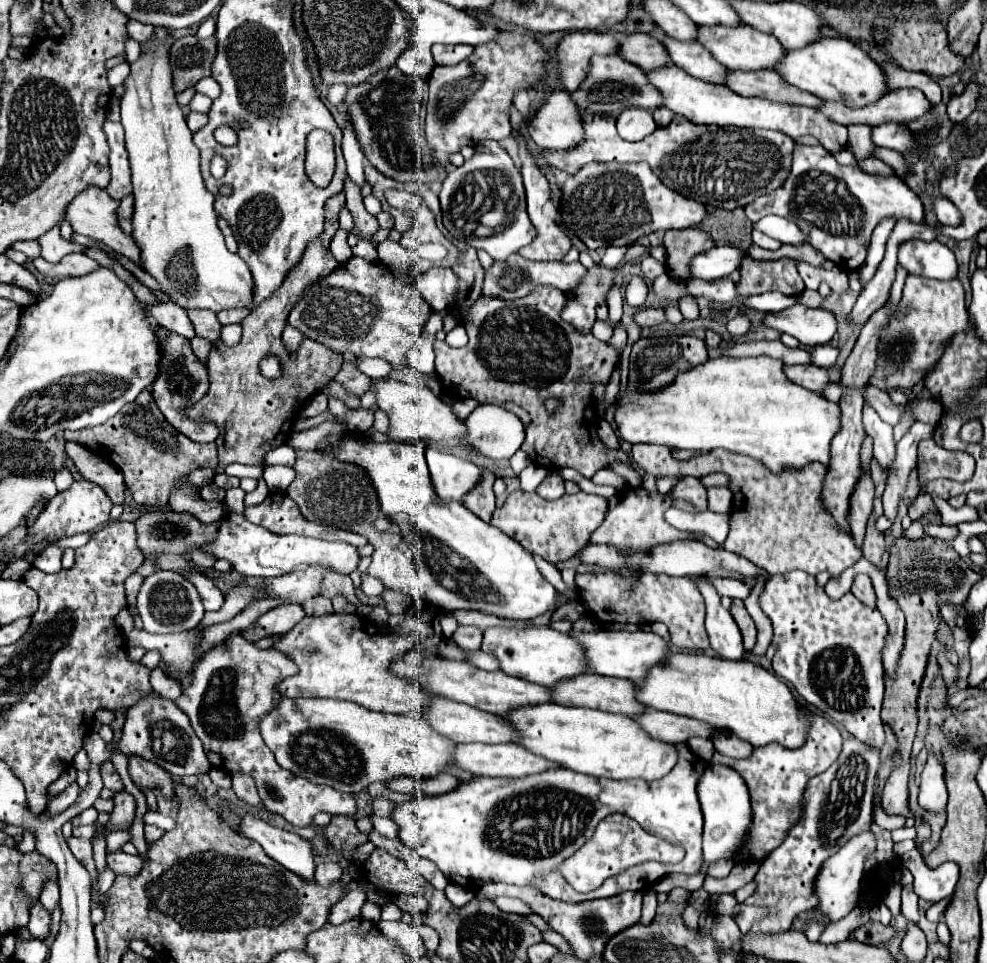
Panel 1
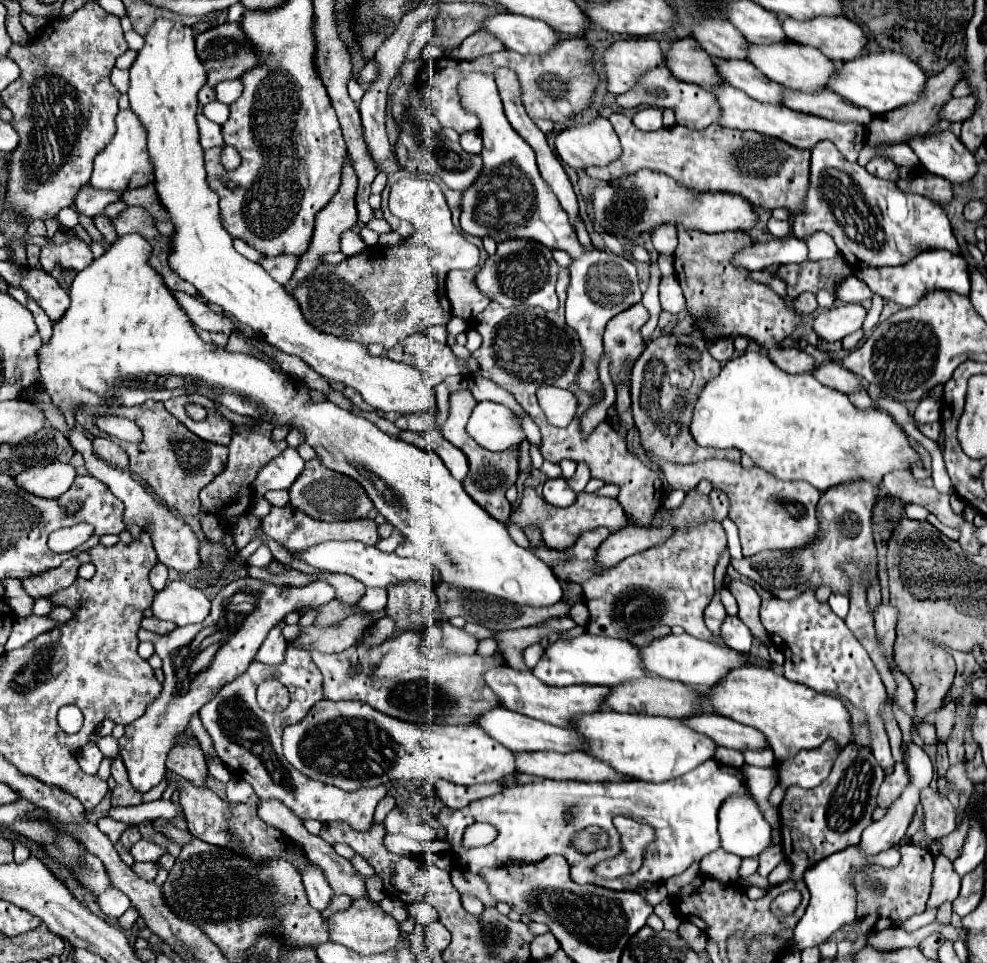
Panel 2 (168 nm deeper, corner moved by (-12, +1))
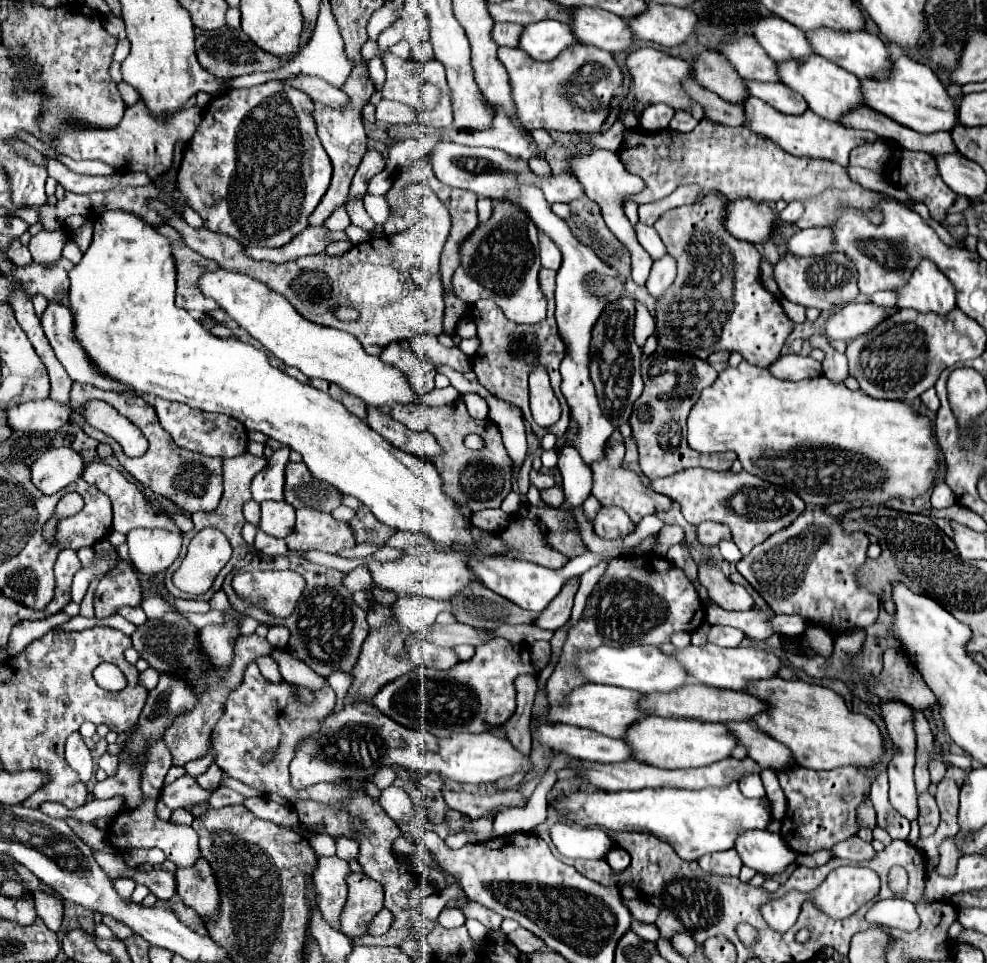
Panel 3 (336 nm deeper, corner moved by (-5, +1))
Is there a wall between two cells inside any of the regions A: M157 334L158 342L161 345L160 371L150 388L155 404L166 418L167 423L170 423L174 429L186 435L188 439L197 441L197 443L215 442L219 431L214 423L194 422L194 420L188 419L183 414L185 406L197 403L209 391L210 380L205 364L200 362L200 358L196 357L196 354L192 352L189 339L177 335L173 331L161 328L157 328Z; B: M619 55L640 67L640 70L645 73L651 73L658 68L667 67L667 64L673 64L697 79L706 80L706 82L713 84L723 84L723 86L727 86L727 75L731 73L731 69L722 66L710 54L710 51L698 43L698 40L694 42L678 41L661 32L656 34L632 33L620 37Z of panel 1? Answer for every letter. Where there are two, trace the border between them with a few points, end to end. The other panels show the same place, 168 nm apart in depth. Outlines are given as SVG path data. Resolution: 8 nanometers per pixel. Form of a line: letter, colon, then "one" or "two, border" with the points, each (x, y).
A: one
B: two, border (656, 34), (656, 37), (669, 55), (671, 63)

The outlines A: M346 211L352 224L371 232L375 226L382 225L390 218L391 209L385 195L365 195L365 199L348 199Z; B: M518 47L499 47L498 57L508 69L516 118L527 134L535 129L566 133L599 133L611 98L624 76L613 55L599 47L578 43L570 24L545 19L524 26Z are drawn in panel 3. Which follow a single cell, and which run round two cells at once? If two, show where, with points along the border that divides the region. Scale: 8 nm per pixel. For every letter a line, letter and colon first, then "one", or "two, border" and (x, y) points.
A: two, border (362, 199), (364, 210), (377, 223)
B: two, border (577, 43), (567, 47), (550, 60), (537, 60), (520, 47), (517, 47)

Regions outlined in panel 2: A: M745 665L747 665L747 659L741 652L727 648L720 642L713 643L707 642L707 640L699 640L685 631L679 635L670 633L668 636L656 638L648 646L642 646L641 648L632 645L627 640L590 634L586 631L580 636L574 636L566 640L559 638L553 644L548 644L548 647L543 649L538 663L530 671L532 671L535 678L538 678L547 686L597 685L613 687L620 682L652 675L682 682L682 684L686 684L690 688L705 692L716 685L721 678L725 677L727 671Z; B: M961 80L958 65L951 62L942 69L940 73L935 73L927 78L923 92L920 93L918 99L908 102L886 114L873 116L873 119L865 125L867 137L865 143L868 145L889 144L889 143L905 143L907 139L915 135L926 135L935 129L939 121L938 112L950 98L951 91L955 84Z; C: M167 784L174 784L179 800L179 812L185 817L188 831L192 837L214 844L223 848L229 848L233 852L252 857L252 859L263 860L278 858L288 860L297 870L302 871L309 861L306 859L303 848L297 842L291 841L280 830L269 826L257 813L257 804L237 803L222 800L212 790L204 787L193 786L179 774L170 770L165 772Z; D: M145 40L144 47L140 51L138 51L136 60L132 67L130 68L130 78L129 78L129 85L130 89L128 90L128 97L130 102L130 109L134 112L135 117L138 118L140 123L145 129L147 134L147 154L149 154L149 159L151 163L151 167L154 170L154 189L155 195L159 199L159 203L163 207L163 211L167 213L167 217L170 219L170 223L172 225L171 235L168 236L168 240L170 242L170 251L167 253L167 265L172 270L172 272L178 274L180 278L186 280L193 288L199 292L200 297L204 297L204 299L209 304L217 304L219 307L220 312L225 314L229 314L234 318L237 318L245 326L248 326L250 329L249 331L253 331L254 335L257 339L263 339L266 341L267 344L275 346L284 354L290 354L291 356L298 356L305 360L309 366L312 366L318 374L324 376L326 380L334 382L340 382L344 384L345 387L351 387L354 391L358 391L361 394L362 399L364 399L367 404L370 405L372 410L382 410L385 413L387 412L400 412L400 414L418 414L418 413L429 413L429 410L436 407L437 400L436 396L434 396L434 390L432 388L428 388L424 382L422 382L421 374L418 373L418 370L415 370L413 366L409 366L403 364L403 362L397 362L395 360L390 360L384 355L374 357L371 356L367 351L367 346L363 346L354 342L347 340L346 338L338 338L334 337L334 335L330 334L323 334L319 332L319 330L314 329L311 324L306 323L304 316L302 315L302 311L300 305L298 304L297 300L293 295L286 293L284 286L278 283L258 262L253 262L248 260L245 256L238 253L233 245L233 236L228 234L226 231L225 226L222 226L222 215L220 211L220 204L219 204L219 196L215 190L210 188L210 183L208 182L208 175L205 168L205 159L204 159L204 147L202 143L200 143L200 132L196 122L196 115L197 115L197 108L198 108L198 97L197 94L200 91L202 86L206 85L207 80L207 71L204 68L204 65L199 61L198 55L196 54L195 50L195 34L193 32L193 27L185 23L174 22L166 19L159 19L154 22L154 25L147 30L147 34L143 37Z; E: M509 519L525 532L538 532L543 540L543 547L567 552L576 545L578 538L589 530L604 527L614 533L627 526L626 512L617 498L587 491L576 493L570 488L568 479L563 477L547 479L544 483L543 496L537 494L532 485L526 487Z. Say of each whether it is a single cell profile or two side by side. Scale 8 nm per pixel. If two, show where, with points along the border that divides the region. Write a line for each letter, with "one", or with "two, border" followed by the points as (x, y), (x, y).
A: two, border (639, 648), (638, 664), (647, 674)
B: one
C: one
D: one
E: two, border (577, 493), (572, 503), (567, 506), (553, 505), (543, 496)

